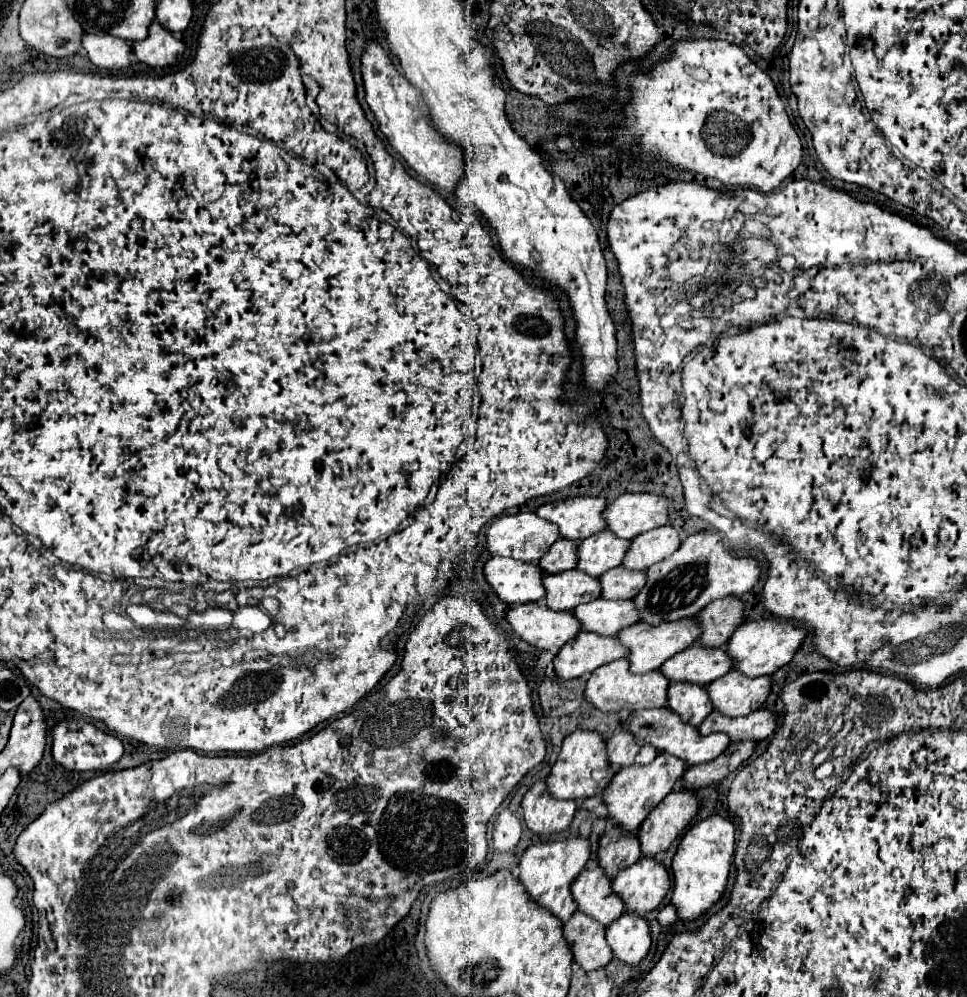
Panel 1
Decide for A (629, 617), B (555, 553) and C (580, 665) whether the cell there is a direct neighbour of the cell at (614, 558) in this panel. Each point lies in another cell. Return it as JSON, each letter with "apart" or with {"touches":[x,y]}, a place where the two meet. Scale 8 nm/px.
{"A":"apart","B":{"touches":[577,555]},"C":"apart"}

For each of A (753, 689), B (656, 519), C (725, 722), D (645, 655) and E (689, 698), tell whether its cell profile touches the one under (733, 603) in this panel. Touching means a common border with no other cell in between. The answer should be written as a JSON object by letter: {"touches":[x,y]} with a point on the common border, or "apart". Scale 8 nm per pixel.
{"A":"apart","B":"apart","C":"apart","D":{"touches":[700,626]},"E":"apart"}

